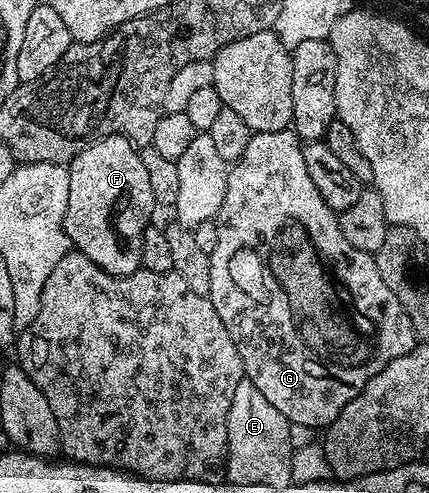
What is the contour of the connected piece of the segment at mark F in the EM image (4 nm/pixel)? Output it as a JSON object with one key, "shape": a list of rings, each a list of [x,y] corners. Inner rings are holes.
{"shape":[[[108,135],[88,143],[67,166],[66,240],[107,273],[135,273],[141,267],[143,233],[155,212],[151,181],[140,150],[127,137]]]}

